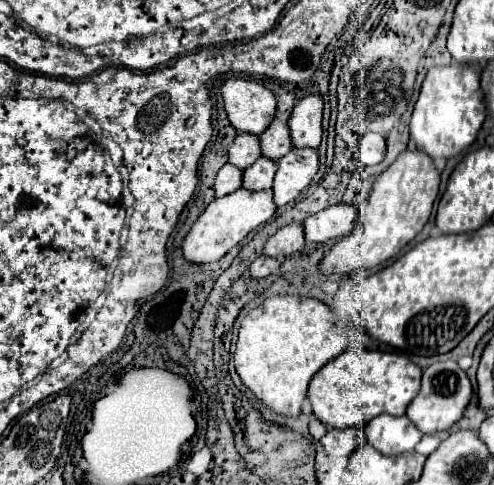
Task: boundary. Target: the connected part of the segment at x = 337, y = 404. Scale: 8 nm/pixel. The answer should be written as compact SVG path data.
M347 349L339 357L325 363L309 383L309 399L313 413L327 427L359 427L369 419L389 413L405 415L407 405L419 391L421 367L411 363L397 351L369 351L369 349Z

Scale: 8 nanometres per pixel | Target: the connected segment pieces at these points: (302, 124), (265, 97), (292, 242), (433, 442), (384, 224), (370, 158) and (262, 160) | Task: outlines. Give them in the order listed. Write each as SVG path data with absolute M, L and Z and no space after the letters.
M307 95L299 99L289 117L293 145L317 149L323 133L321 119L323 119L323 99L319 95Z
M225 79L221 85L221 97L225 103L225 111L227 117L231 121L231 125L239 131L239 133L251 133L251 135L261 135L269 123L275 117L275 109L277 109L277 101L275 95L263 87L261 83L249 81L249 79Z
M291 223L281 227L275 235L271 235L265 243L263 253L273 255L273 257L287 257L295 251L301 251L305 245L303 237L303 225L301 223Z
M425 435L425 437L421 439L421 443L415 447L415 451L417 451L417 453L423 453L423 455L429 455L429 453L433 453L433 451L437 449L439 443L441 443L439 437L435 437L435 435Z
M407 147L395 163L391 163L373 183L369 197L363 207L363 223L361 223L361 237L353 249L345 249L339 241L331 247L331 251L323 257L319 269L325 275L345 275L365 267L377 267L385 261L393 259L427 223L433 201L439 193L439 169L435 167L433 159L413 147Z
M365 133L359 139L359 153L361 165L377 165L385 157L385 137L379 133Z
M259 157L253 165L249 165L243 171L243 185L251 191L261 191L261 189L271 189L273 177L277 171L277 163L267 157Z

